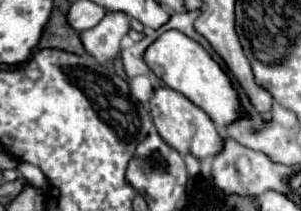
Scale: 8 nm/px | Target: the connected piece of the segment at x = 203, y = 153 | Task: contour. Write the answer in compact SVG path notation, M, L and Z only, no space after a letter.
M159 88L153 92L153 98L149 100L149 110L151 110L151 116L153 116L153 122L157 126L159 136L169 146L173 146L179 154L193 154L195 158L203 160L203 158L215 156L223 150L223 146L225 146L223 138L217 132L211 118L207 118L207 114L203 114L203 110L199 110L183 94L175 92L171 88Z

